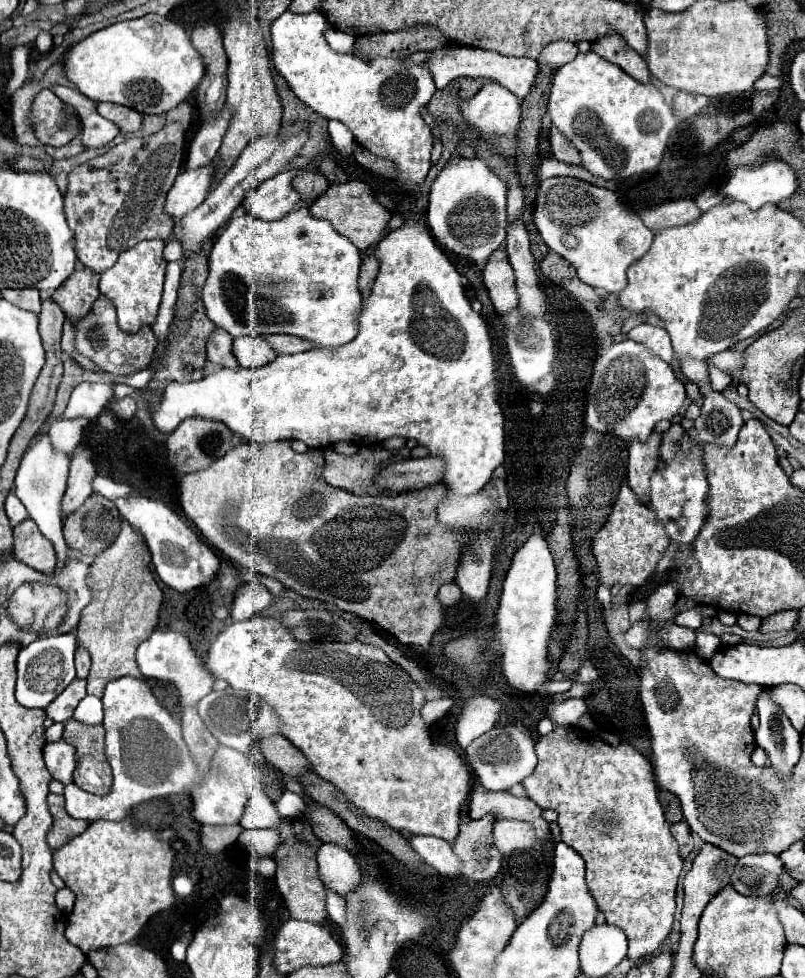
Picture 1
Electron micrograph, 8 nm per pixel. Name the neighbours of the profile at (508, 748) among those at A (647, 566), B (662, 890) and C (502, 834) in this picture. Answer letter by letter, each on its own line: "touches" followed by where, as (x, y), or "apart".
A: apart
B: touches (536, 763)
C: apart

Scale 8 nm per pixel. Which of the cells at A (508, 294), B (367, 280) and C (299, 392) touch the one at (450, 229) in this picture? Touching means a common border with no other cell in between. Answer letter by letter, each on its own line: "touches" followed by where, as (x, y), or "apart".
A: touches (493, 252)
B: apart
C: touches (429, 229)

